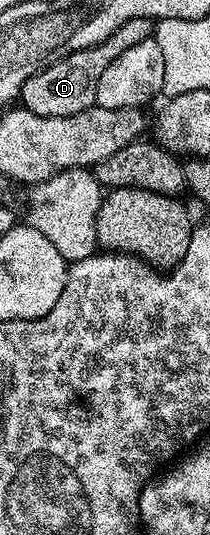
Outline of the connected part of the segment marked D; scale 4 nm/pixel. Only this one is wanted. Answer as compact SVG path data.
M132 18L124 22L124 26L117 28L104 42L96 46L88 46L84 50L76 50L60 62L40 70L28 82L24 82L20 93L20 104L32 114L41 116L71 116L80 114L84 110L93 108L96 105L96 86L100 83L100 78L104 75L108 62L112 62L119 54L124 54L124 50L136 46L136 42L144 42L151 39L152 22L148 18Z

